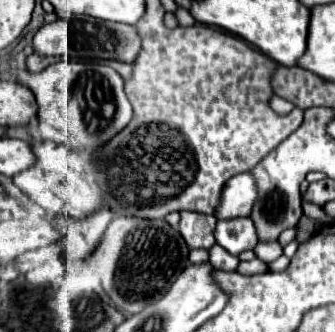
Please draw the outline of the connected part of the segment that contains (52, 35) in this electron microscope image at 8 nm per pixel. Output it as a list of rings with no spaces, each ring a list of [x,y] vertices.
[[[54,20],[34,34],[34,52],[38,56],[64,56],[70,48],[70,24]]]

